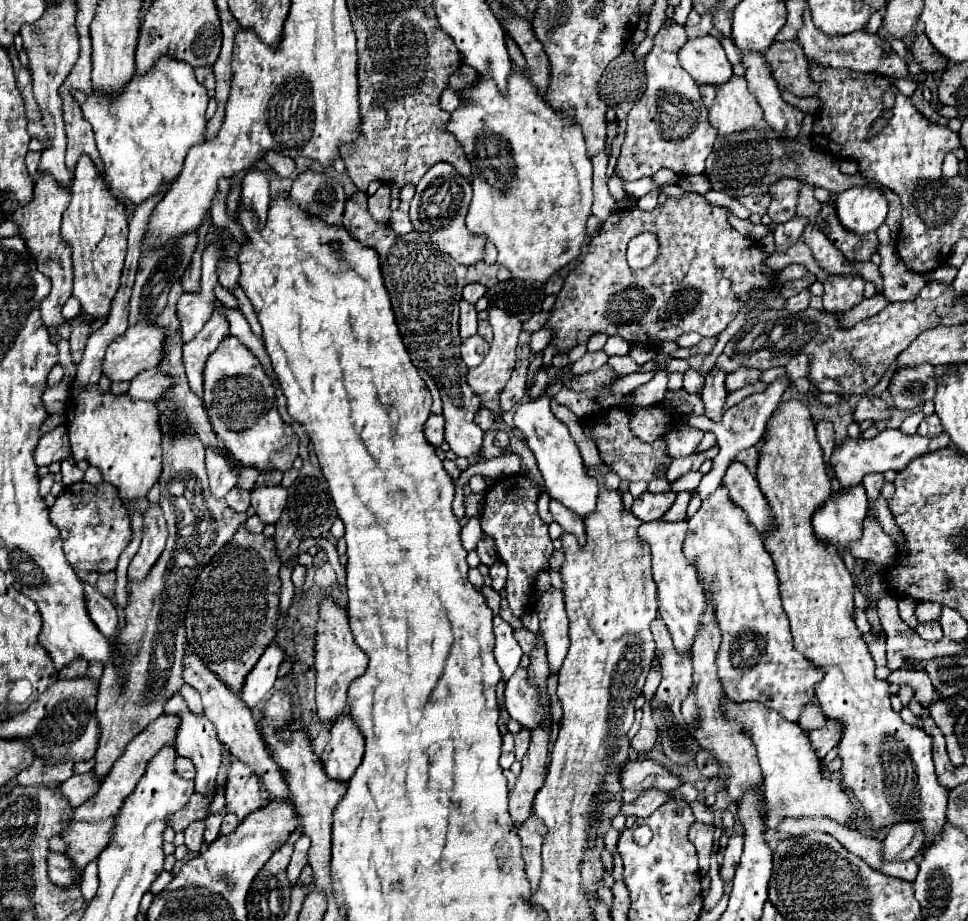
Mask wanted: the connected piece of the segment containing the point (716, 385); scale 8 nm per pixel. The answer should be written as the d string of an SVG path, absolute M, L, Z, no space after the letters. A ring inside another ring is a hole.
M712 368L712 372L706 376L706 384L704 384L704 390L702 390L702 400L704 400L704 406L706 406L706 416L714 422L718 422L724 414L722 406L724 406L724 400L726 400L726 388L724 388L724 378L726 378L728 372L724 370L718 370L718 368Z

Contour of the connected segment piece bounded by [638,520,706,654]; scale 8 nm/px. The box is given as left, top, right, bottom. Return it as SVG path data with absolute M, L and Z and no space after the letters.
M654 520L654 522L644 522L638 528L638 536L648 542L652 550L652 576L656 582L656 594L660 602L660 618L668 626L674 646L678 652L686 654L692 648L692 642L696 638L698 630L698 618L704 612L706 600L704 600L704 590L698 578L698 570L694 564L688 562L688 558L682 552L682 544L686 538L688 522L664 522L664 520Z

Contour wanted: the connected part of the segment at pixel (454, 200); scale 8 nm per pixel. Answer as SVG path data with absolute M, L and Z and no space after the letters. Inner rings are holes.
M438 162L434 164L418 182L416 194L410 202L410 220L414 230L430 236L430 240L446 254L450 254L458 264L474 264L484 256L484 238L476 238L466 228L466 212L472 198L470 180L460 176L450 164Z

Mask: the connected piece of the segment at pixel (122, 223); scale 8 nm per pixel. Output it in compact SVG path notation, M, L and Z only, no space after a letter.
M84 156L76 166L76 178L72 182L72 200L64 212L62 238L72 246L74 266L74 292L86 314L104 318L110 312L114 294L120 288L120 272L126 258L126 234L128 216L126 208L112 198L94 162Z

